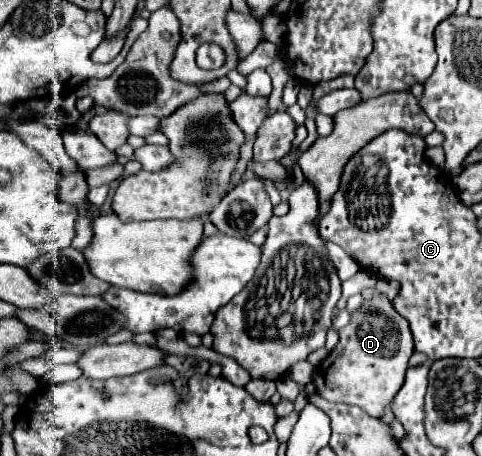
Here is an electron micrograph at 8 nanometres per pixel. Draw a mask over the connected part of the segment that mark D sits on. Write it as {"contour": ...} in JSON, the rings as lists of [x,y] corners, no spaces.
{"contour":[[[386,296],[364,300],[364,306],[352,314],[352,322],[340,330],[338,346],[318,366],[314,374],[316,390],[328,402],[354,404],[378,418],[402,388],[412,354],[414,340],[410,326],[392,310],[390,300]]]}

